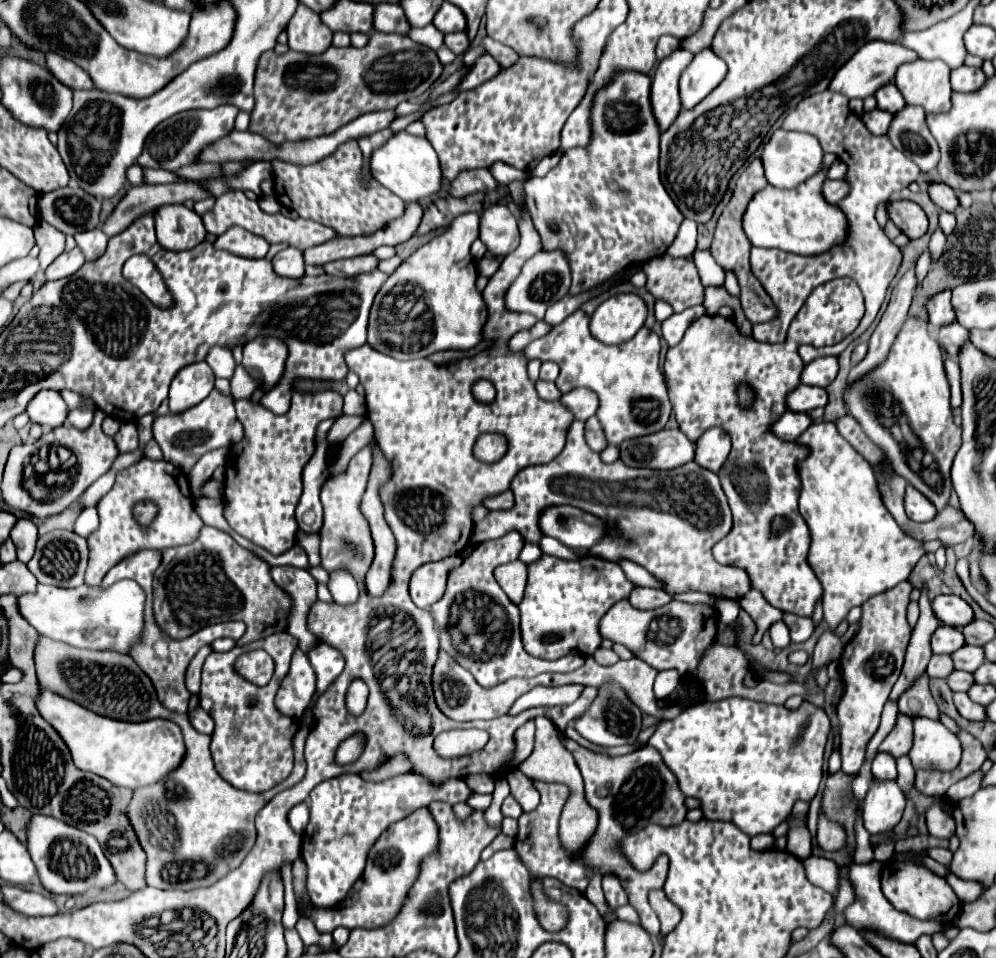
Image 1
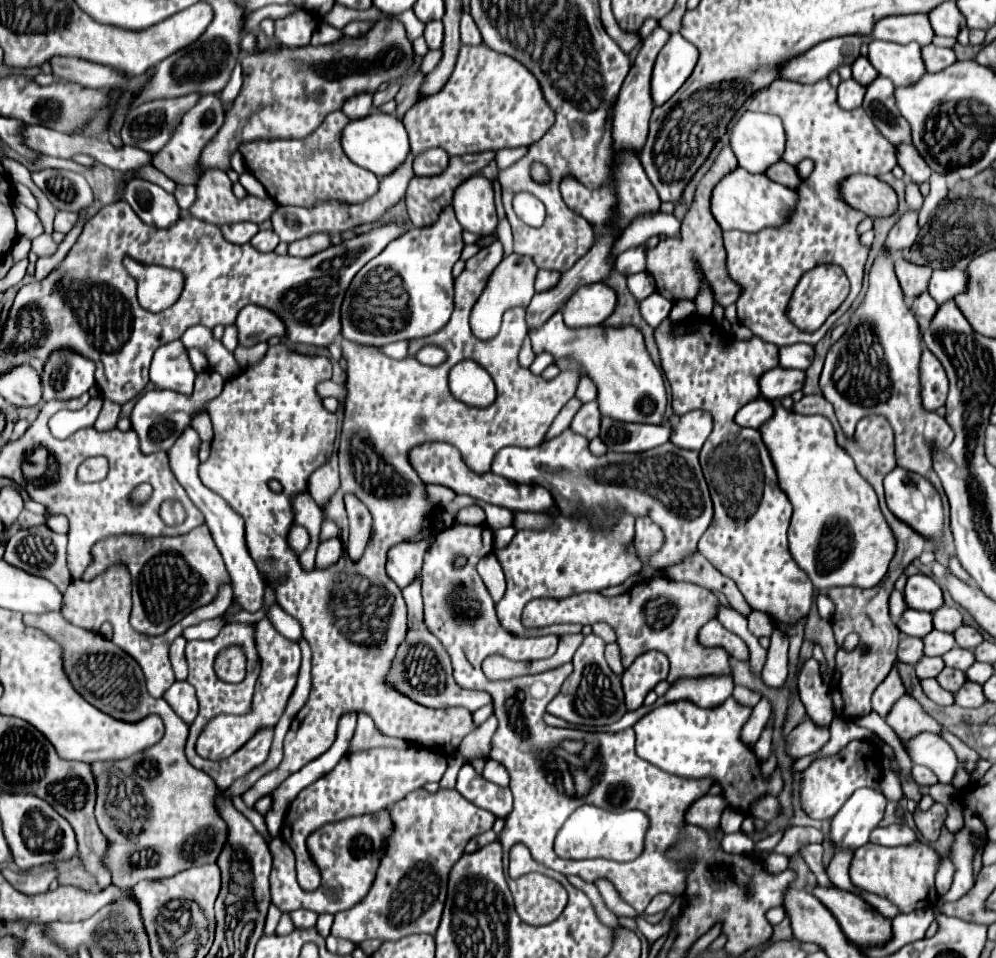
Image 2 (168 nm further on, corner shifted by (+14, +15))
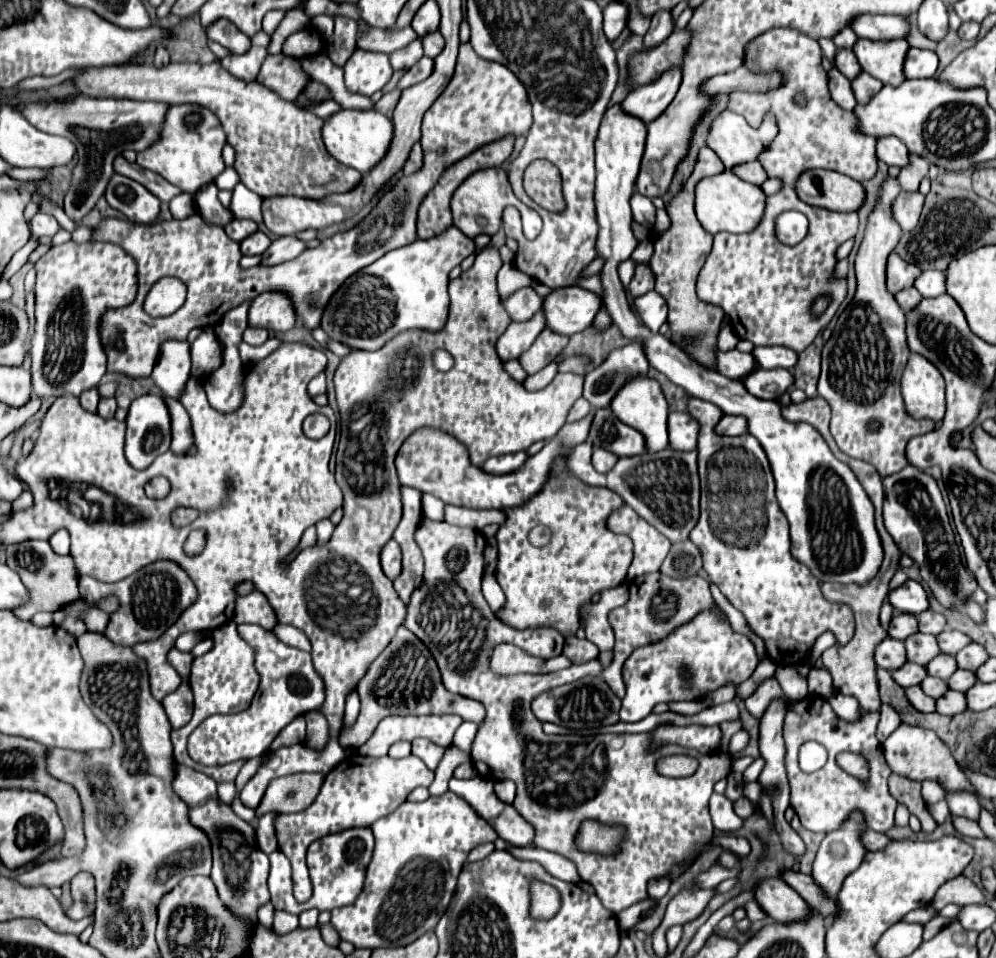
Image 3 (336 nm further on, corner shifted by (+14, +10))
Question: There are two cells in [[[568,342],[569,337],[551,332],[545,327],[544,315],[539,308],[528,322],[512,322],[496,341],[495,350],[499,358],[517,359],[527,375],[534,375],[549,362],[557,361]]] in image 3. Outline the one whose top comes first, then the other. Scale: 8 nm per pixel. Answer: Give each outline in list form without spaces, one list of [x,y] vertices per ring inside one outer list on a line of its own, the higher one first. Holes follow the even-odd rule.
[[[542,309],[528,322],[512,322],[496,341],[495,350],[503,360],[517,359],[528,350],[538,334],[545,328]]]
[[[545,327],[517,360],[527,375],[534,375],[549,362],[557,361],[568,342],[569,337],[551,332]]]

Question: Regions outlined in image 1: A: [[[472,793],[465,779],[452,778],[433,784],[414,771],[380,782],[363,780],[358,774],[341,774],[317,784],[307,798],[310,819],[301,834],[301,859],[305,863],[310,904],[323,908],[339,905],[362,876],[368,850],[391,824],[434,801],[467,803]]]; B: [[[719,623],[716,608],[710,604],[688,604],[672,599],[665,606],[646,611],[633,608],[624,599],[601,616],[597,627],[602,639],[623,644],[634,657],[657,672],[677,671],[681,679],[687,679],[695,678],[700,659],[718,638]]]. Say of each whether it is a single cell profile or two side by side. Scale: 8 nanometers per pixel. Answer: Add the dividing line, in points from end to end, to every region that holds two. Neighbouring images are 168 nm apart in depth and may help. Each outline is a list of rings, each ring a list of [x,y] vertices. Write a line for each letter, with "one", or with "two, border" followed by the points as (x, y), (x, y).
A: one
B: one

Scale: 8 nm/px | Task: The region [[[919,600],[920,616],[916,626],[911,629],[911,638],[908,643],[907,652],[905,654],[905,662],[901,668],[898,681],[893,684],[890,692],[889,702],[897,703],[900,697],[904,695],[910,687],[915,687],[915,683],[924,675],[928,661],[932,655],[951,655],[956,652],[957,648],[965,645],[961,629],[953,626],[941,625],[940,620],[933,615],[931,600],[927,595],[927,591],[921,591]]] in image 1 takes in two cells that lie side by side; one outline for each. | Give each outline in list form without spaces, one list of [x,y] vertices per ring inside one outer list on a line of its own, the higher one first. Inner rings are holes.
[[[923,590],[921,594],[918,602],[920,606],[918,623],[911,629],[905,662],[898,681],[893,684],[889,702],[897,703],[910,687],[915,687],[915,683],[924,675],[928,661],[933,655],[930,644],[931,636],[933,631],[939,628],[941,622],[933,615],[931,600],[929,600],[927,591]]]
[[[940,625],[931,636],[933,655],[951,655],[957,648],[965,645],[961,629],[948,625]]]

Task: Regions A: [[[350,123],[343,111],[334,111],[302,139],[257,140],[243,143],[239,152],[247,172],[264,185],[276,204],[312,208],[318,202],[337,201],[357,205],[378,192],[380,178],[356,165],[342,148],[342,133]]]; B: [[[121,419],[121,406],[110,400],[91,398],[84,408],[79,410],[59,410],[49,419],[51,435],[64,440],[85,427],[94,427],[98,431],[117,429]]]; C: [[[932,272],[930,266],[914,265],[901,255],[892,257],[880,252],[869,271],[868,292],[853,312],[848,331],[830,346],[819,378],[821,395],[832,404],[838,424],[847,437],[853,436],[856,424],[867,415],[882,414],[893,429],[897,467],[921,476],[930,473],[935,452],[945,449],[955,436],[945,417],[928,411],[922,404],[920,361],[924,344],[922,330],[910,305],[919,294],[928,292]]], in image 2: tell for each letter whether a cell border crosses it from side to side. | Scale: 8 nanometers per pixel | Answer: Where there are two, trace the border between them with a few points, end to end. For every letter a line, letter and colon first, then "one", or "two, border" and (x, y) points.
A: one
B: two, border (103, 400), (98, 413), (93, 426)
C: two, border (894, 257), (895, 277), (901, 287), (904, 300), (909, 305)

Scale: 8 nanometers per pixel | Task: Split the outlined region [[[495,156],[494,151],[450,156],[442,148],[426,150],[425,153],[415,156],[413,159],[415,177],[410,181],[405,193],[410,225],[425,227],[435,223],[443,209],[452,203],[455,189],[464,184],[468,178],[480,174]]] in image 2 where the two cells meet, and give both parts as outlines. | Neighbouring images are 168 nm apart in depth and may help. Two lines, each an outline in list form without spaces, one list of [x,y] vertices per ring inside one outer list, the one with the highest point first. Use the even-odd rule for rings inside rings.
[[[442,148],[426,150],[425,153],[415,156],[413,170],[418,177],[434,177],[447,169],[451,156]]]
[[[494,151],[451,156],[449,165],[447,165],[447,169],[444,173],[435,175],[434,177],[413,177],[405,193],[405,204],[407,205],[410,225],[425,227],[435,223],[443,209],[452,203],[455,189],[460,184],[464,184],[468,178],[480,174],[484,167],[489,165],[495,156],[496,152]]]

